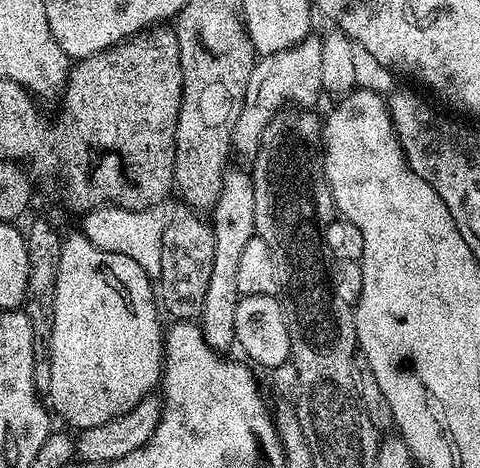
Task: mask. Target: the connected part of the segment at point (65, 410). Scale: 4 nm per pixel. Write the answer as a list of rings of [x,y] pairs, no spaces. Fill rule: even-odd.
[[[81,234],[63,239],[56,278],[54,325],[48,341],[52,370],[48,400],[52,408],[54,403],[53,411],[58,411],[71,424],[71,429],[100,426],[132,410],[159,387],[164,371],[164,324],[158,321],[158,308],[160,312],[152,277],[140,270],[132,258],[106,252]]]

